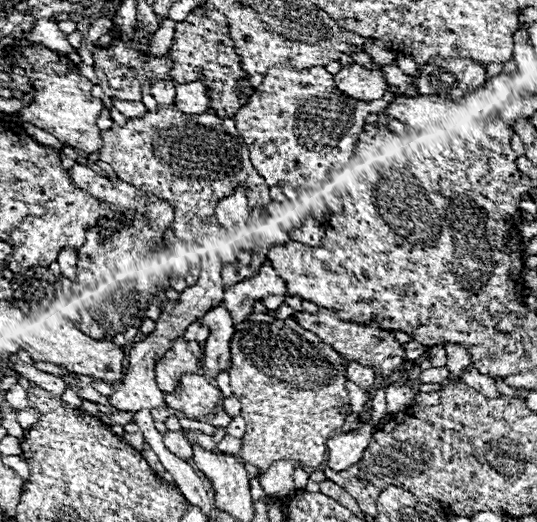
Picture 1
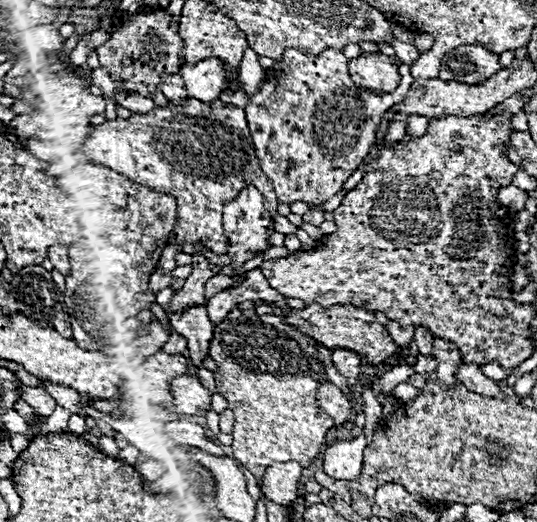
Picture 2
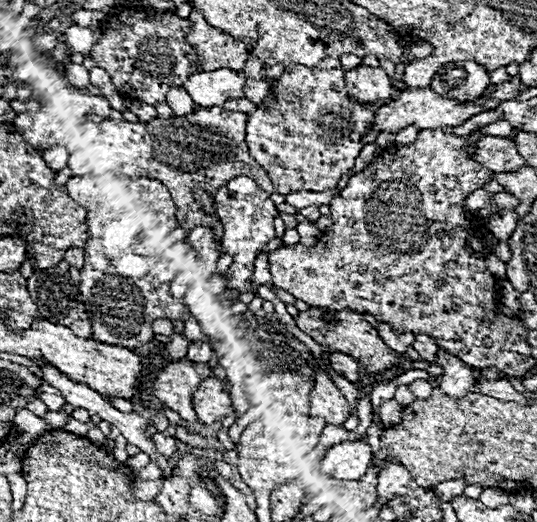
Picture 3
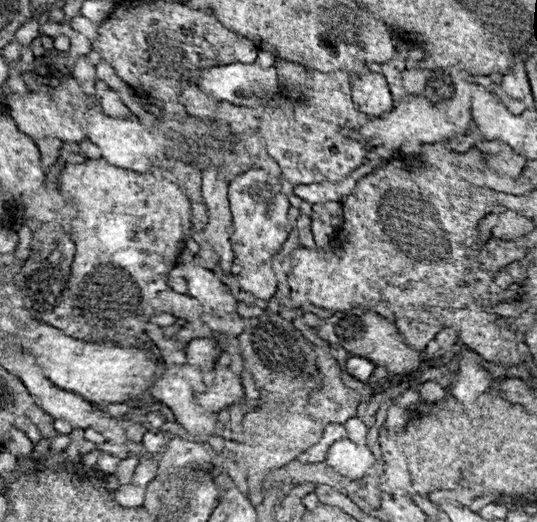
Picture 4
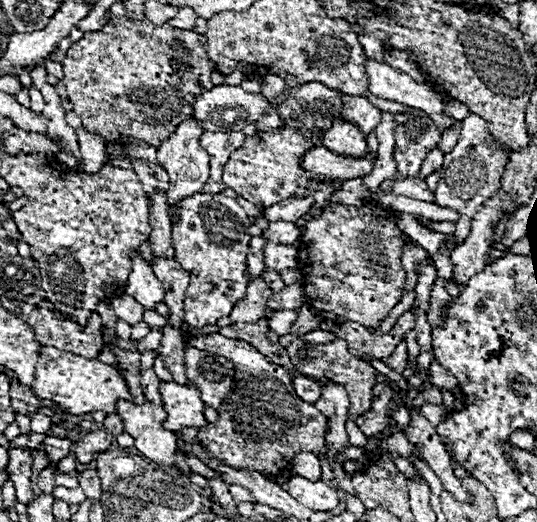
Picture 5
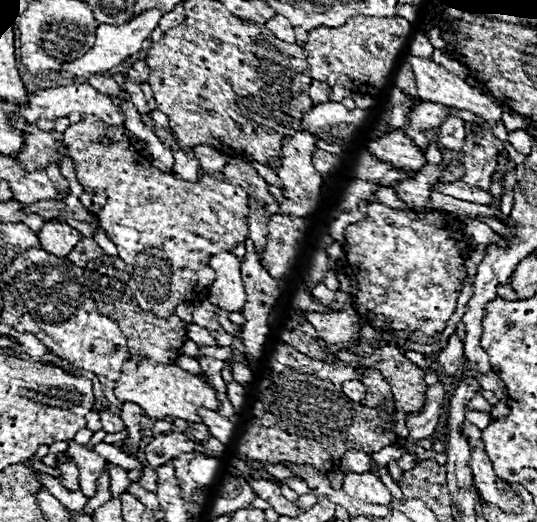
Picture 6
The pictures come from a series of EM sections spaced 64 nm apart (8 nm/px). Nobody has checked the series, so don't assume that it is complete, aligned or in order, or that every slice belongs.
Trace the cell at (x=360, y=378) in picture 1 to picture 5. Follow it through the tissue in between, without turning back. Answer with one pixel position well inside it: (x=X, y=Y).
(x=309, y=391)

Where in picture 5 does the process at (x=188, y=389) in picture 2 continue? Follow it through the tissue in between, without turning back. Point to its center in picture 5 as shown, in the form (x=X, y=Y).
(x=184, y=406)

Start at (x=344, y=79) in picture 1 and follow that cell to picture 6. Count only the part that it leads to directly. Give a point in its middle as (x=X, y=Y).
(x=397, y=149)

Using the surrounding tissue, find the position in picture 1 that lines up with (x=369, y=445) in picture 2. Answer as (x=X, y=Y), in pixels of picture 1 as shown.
(x=376, y=441)

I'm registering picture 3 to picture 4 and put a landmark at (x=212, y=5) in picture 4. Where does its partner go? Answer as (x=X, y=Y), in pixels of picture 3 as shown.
(x=203, y=11)

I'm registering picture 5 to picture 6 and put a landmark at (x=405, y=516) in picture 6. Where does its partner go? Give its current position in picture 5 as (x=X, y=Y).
(x=361, y=520)

